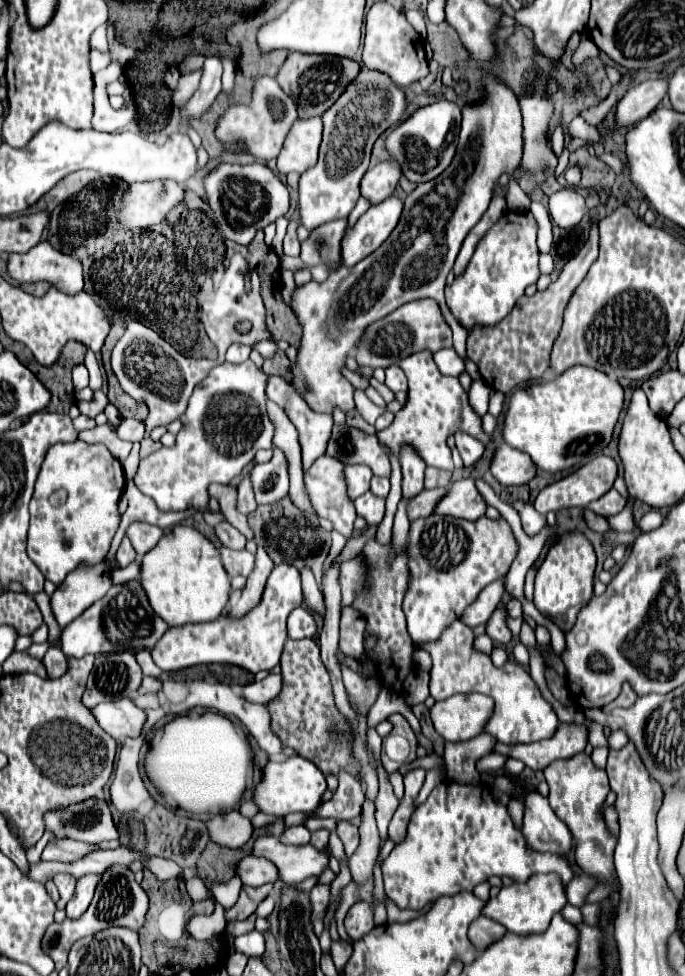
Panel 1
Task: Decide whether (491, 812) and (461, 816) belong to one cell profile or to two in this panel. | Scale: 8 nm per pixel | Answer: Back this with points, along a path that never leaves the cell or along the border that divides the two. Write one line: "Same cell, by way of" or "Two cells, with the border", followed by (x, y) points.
Same cell, by way of (476, 811)

